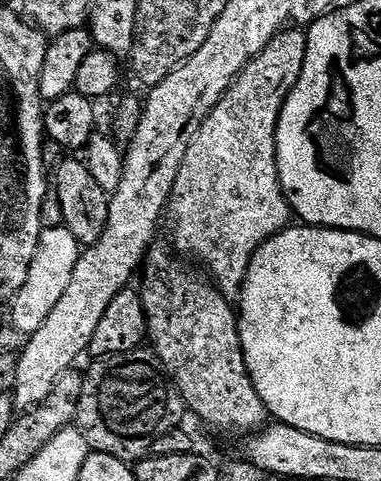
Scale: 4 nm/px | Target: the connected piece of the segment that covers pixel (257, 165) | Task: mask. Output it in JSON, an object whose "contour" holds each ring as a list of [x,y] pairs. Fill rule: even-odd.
{"contour":[[[288,28],[269,40],[263,51],[236,76],[213,112],[209,112],[201,124],[197,136],[193,136],[193,144],[189,144],[189,152],[185,152],[185,160],[181,160],[177,184],[173,184],[169,222],[171,218],[171,234],[175,237],[176,246],[174,249],[180,255],[188,254],[196,258],[191,260],[206,271],[210,281],[215,283],[215,287],[226,298],[232,300],[238,299],[243,291],[245,272],[257,248],[261,248],[265,240],[277,236],[293,222],[291,206],[285,200],[277,172],[275,133],[281,108],[303,74],[306,55],[307,36],[302,29]]]}

